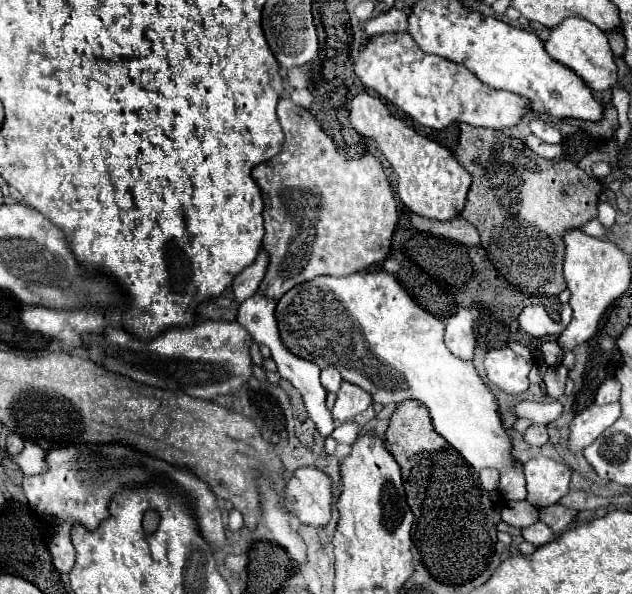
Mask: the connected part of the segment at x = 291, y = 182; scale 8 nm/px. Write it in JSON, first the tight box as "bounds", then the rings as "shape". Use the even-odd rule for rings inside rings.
{"bounds":[251,100,395,300],"shape":[[[279,100],[277,116],[279,116],[281,128],[285,132],[283,150],[281,150],[279,156],[271,158],[267,164],[259,164],[251,172],[253,178],[255,178],[255,182],[259,184],[263,200],[265,200],[265,212],[263,212],[263,218],[265,218],[265,238],[263,238],[263,248],[269,252],[269,258],[271,258],[269,266],[267,266],[267,274],[265,274],[261,286],[259,286],[259,292],[265,294],[265,296],[269,296],[269,298],[275,298],[275,300],[281,298],[293,286],[297,286],[301,282],[307,282],[307,280],[311,280],[315,276],[323,276],[323,274],[329,274],[329,276],[349,276],[349,274],[367,270],[373,264],[383,262],[389,256],[389,252],[391,252],[391,240],[393,240],[393,232],[395,232],[395,198],[393,198],[393,190],[391,190],[391,184],[385,178],[385,170],[383,170],[381,162],[373,154],[365,152],[361,158],[355,158],[355,160],[347,160],[345,156],[341,158],[335,142],[327,140],[327,134],[321,130],[321,126],[313,118],[313,114],[309,110],[293,104],[291,100]]]}

